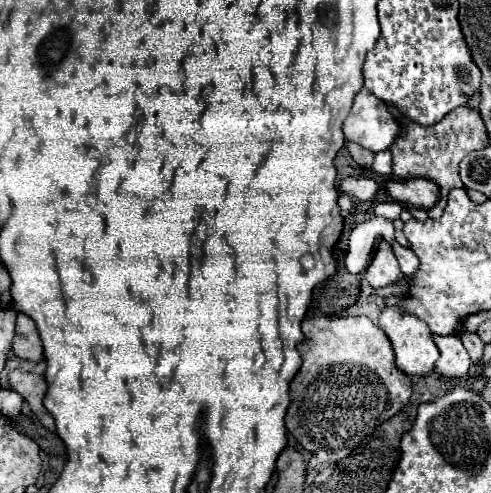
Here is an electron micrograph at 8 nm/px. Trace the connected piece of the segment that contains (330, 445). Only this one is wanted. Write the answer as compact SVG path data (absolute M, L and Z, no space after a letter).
M314 316L314 318L304 318L302 332L304 332L304 342L300 342L298 352L302 354L304 362L302 362L302 368L298 370L298 374L294 376L294 380L290 382L290 406L288 406L288 412L286 412L286 428L294 436L294 440L298 442L298 446L304 448L304 450L308 450L310 454L314 454L320 464L336 464L336 462L344 460L380 424L384 424L386 420L390 420L394 414L398 414L402 410L402 406L410 400L412 382L410 382L410 378L406 374L402 374L396 368L396 364L394 364L394 350L390 346L388 336L368 316Z

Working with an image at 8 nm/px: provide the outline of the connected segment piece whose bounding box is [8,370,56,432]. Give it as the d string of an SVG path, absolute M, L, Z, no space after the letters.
M14 370L10 374L10 388L16 390L18 394L24 396L24 400L30 404L32 412L38 416L38 420L50 430L50 432L56 432L54 428L54 420L52 416L46 412L42 400L44 400L44 394L46 394L46 378L44 376L38 376L38 374L32 374L32 372L22 372L22 370Z

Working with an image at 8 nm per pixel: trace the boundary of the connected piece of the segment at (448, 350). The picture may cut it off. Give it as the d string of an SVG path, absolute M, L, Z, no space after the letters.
M434 336L440 350L440 360L436 362L436 372L446 378L466 376L472 362L458 336Z

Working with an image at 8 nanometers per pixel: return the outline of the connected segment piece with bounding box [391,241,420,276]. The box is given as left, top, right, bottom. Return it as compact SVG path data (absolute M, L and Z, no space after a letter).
M394 241L391 246L398 260L401 272L405 276L414 274L420 265L420 261L414 252L400 245L397 241Z

